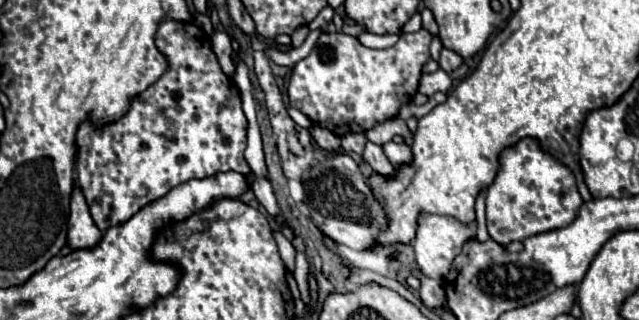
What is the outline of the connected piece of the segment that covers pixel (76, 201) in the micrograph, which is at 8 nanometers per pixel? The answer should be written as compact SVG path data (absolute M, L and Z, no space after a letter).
M74 187L72 203L70 203L70 219L68 219L68 247L72 251L78 249L92 249L102 239L102 233L96 229L84 195L78 187Z

